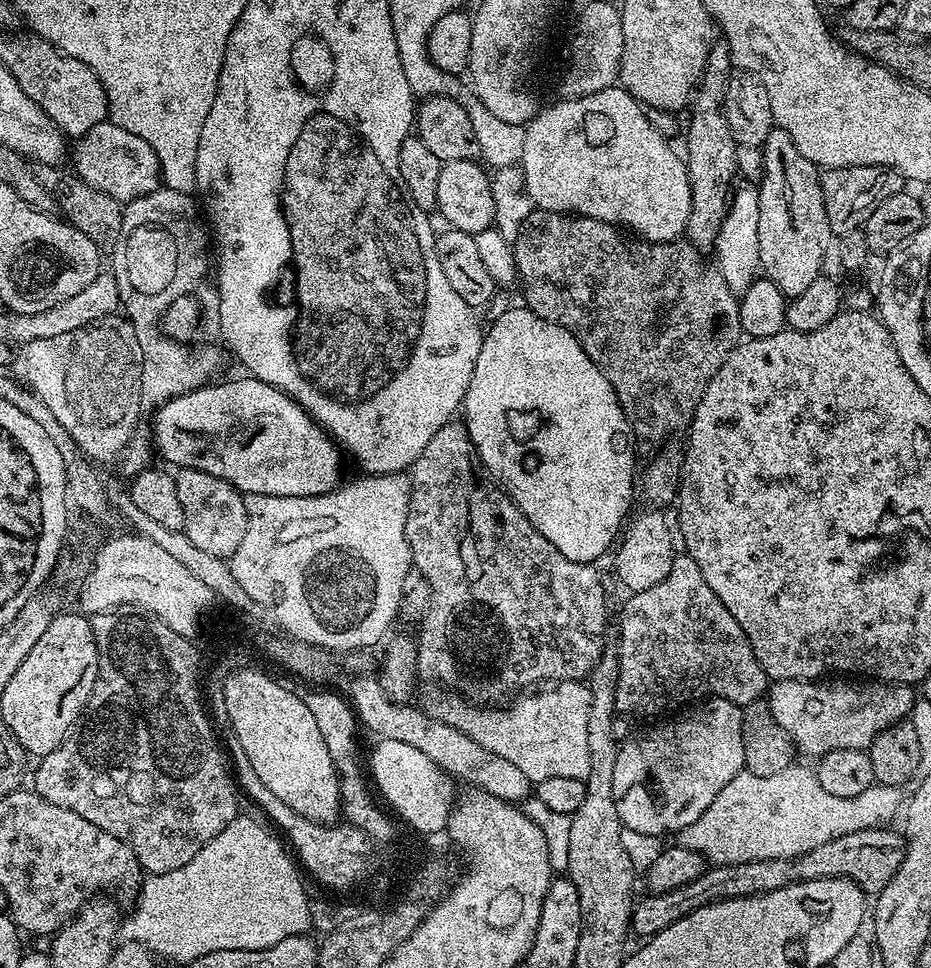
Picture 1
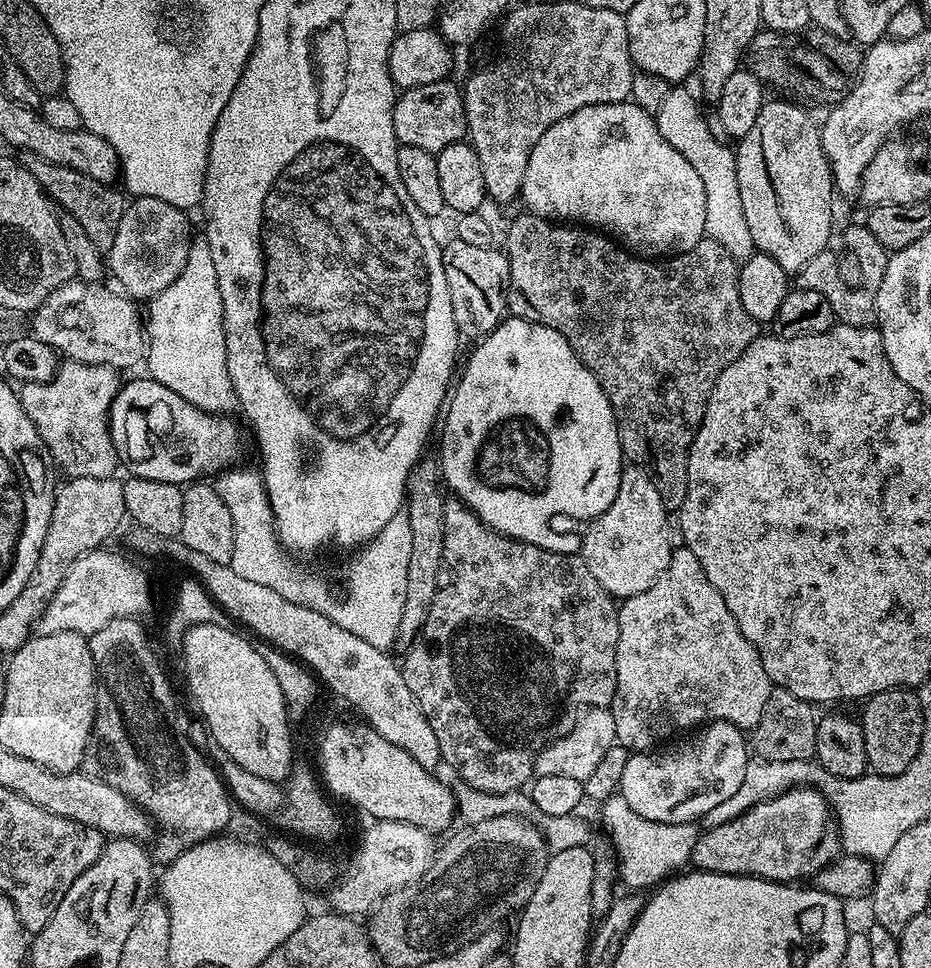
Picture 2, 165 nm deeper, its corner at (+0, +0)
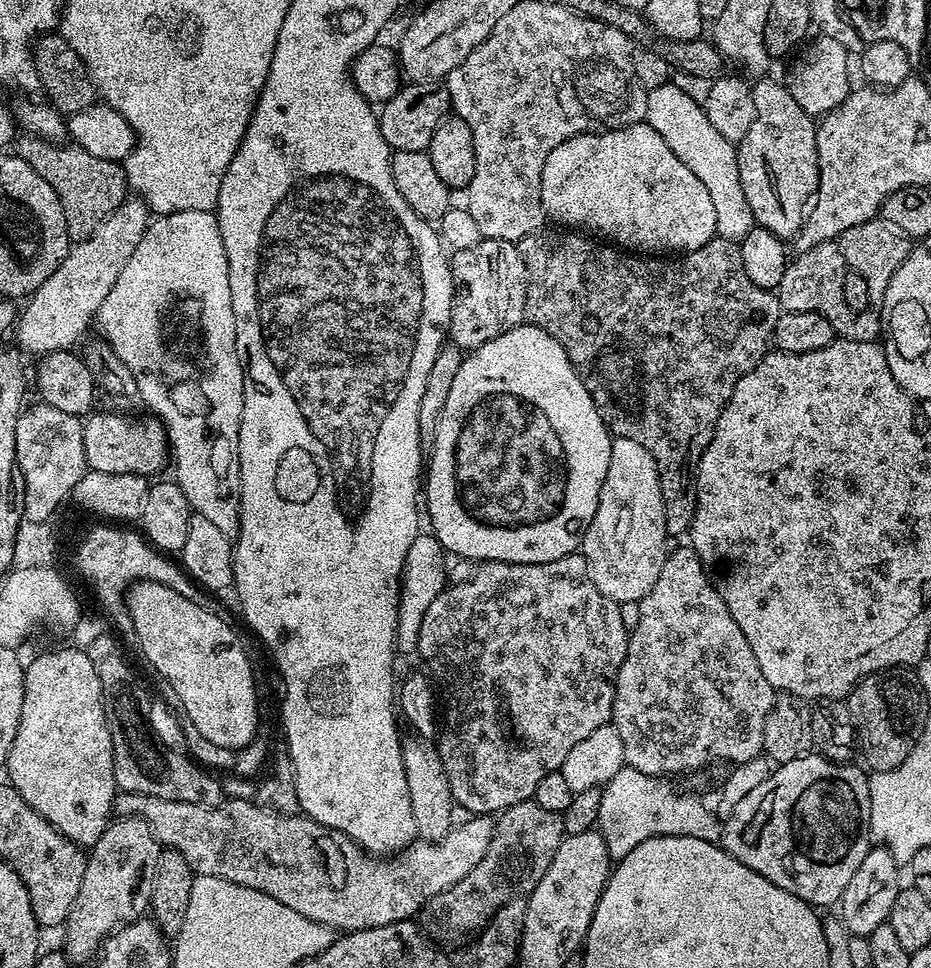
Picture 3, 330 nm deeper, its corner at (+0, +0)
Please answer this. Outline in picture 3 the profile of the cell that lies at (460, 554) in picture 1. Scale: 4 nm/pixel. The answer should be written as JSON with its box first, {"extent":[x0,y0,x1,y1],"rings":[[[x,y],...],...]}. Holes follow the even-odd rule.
{"extent":[416,554,629,814],"rings":[[[573,554],[554,558],[554,562],[538,562],[537,564],[511,564],[510,562],[498,562],[497,560],[486,560],[479,565],[480,568],[465,584],[456,584],[445,587],[444,591],[437,594],[434,602],[430,602],[430,610],[422,618],[422,630],[418,634],[416,643],[416,652],[418,656],[424,659],[423,667],[427,675],[434,681],[438,689],[439,699],[442,701],[442,723],[438,728],[438,751],[440,761],[444,767],[446,778],[450,782],[452,799],[459,807],[466,809],[469,814],[499,814],[506,811],[510,806],[514,806],[523,800],[531,800],[538,790],[538,782],[546,778],[546,774],[559,772],[560,767],[566,762],[566,754],[578,746],[594,730],[606,726],[612,719],[612,707],[614,706],[614,694],[616,693],[616,675],[626,658],[628,649],[629,629],[620,625],[621,609],[610,598],[606,598],[594,586],[594,582],[588,573],[588,567],[584,561],[583,555]],[[460,624],[522,624],[522,628],[516,634],[498,636],[496,642],[484,644],[480,650],[492,650],[494,654],[464,654],[464,648],[454,648],[450,646],[450,634],[460,628]],[[530,624],[558,624],[556,628],[540,626],[532,628]]]}

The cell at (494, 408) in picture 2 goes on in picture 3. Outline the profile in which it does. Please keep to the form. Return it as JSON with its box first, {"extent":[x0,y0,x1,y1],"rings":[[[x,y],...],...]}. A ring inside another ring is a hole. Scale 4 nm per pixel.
{"extent":[422,322,614,564],"rings":[[[520,322],[517,328],[505,327],[490,342],[471,349],[465,355],[462,366],[458,366],[458,374],[450,394],[446,398],[446,406],[442,406],[442,414],[438,418],[436,437],[432,439],[430,451],[432,457],[426,460],[426,483],[422,488],[422,496],[428,499],[426,520],[432,523],[431,535],[444,547],[445,553],[461,556],[464,560],[497,560],[511,564],[537,564],[538,562],[554,562],[554,558],[571,556],[581,547],[584,532],[588,523],[594,518],[594,510],[598,510],[598,494],[602,490],[602,482],[606,482],[606,466],[610,466],[610,450],[614,437],[602,422],[582,378],[574,370],[566,350],[546,330],[527,322]]]}

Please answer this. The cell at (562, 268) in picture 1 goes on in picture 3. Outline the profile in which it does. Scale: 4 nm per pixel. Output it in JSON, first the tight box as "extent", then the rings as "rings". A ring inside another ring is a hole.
{"extent":[518,230,781,538],"rings":[[[576,230],[548,231],[531,232],[526,234],[526,238],[518,241],[520,257],[526,266],[528,275],[526,294],[522,301],[523,319],[527,323],[546,330],[546,334],[550,334],[550,338],[554,338],[560,343],[562,350],[566,350],[570,362],[576,373],[582,378],[602,422],[613,437],[630,438],[633,442],[638,442],[638,446],[646,446],[646,450],[650,450],[650,458],[654,458],[654,462],[658,466],[668,535],[672,538],[687,537],[692,530],[694,510],[696,509],[696,489],[693,487],[696,463],[700,461],[700,456],[706,450],[716,429],[720,412],[726,406],[738,378],[742,375],[740,364],[744,364],[743,366],[757,364],[773,343],[772,331],[781,313],[777,293],[762,286],[754,286],[754,282],[750,282],[750,278],[747,277],[746,270],[742,266],[739,243],[734,240],[723,240],[717,235],[713,236],[710,242],[706,242],[706,246],[693,252],[677,255],[675,258],[641,258],[639,255],[629,254],[611,243],[601,242],[591,235],[581,234]]]}

